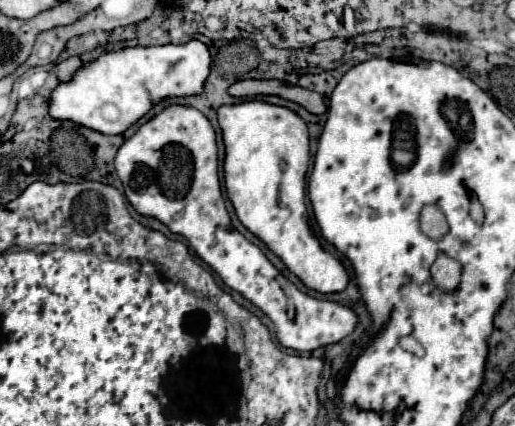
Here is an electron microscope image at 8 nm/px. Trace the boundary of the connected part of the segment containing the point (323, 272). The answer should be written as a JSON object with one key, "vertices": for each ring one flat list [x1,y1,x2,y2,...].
{"vertices":[[246,101,218,109,218,125,224,135,224,185,240,223,254,233,282,263,308,287,320,293,346,289,344,265,320,247,306,221,304,185,310,161,306,123,290,109]]}

